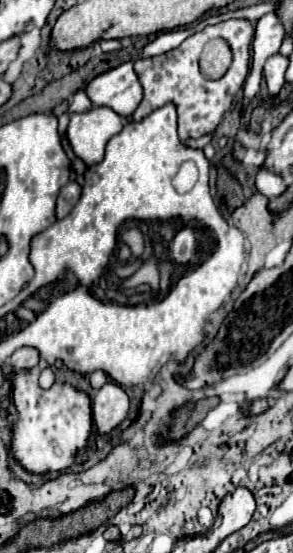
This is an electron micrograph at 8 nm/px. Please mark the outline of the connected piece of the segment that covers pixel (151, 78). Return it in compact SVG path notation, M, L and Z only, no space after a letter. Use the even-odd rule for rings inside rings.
M227 19L217 25L207 25L199 33L193 33L177 49L171 49L163 55L155 55L155 57L147 57L147 59L135 59L133 69L143 87L143 101L135 109L133 119L141 121L151 111L155 111L167 103L173 103L177 107L177 125L179 125L181 139L203 137L207 133L213 133L215 127L219 125L219 121L223 119L223 115L229 111L235 95L239 93L239 89L243 87L243 83L249 75L249 69L251 69L249 49L251 49L253 31L255 31L253 25L245 19ZM215 37L225 39L231 45L235 57L233 57L233 65L229 67L225 77L221 77L217 81L209 81L209 79L203 79L203 75L199 71L199 53L201 53L201 47L205 45L205 41L215 39Z

